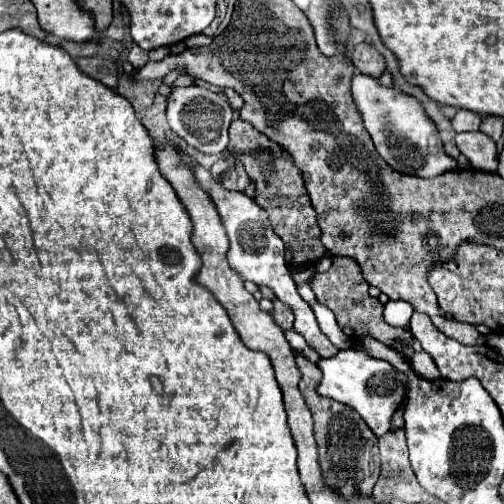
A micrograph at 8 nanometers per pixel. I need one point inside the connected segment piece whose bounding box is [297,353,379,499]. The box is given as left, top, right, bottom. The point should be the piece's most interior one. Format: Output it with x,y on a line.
348,454

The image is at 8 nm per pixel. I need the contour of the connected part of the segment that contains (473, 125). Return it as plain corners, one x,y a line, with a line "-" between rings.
457,111
455,117
451,119
451,127
453,131
461,133
461,131
477,131
481,125
481,117
477,113
471,113
471,111

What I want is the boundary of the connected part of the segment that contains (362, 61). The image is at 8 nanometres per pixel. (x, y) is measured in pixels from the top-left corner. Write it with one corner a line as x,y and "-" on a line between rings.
369,43
355,45
351,49
351,61
359,73
369,75
369,77
381,77
385,71
383,57

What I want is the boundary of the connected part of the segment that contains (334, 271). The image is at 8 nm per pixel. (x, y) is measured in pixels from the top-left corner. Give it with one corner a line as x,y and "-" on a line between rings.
331,257
331,259
333,259
331,269
325,273
315,273
311,279
311,287
315,291
315,299
335,313
335,319
341,331
351,341
361,339
363,335
369,335
385,343
387,347
395,347
395,349
401,349
403,345
413,345
411,331
401,327
391,327
389,323
383,321
383,303
377,297
371,297
367,293
369,283
363,279
359,263
349,257

